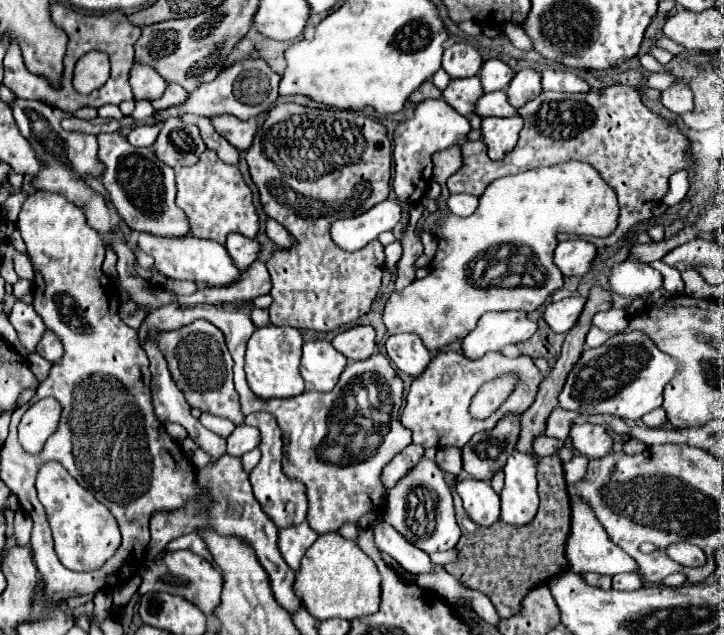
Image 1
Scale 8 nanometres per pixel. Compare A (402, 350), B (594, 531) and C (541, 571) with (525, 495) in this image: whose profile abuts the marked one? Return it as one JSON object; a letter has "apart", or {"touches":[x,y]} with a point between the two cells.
{"A":"apart","B":"apart","C":{"touches":[538,500]}}

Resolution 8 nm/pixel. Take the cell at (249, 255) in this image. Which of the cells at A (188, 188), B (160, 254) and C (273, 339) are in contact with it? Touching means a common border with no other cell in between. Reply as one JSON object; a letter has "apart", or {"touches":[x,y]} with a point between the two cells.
{"A":{"touches":[239,234]},"B":{"touches":[230,257]},"C":"apart"}

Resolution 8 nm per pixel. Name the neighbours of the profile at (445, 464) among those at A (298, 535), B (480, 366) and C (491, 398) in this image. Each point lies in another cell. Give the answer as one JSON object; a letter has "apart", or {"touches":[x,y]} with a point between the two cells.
{"A":"apart","B":{"touches":[449,446]},"C":"apart"}

